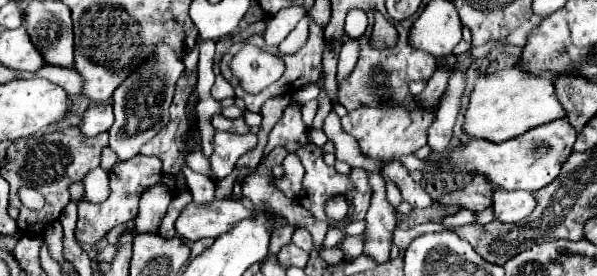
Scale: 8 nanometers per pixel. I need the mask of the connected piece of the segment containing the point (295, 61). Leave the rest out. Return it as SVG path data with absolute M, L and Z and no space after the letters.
M310 21L310 37L308 37L308 43L306 43L306 45L304 45L296 55L292 55L292 57L284 57L284 65L286 65L286 69L284 69L282 77L280 77L276 83L268 85L264 91L256 93L256 95L252 95L252 93L248 93L248 91L244 91L244 89L242 89L242 85L240 85L240 81L233 76L230 69L230 62L235 54L242 48L242 43L234 43L230 47L228 53L224 55L220 62L220 72L223 77L231 83L234 89L236 89L236 95L244 99L246 109L250 109L250 111L260 111L260 107L262 107L262 103L264 103L266 99L270 99L270 97L274 97L274 95L280 95L282 90L296 89L296 87L304 87L304 85L308 85L308 83L316 83L317 81L320 81L320 77L322 77L322 55L324 55L324 45L326 45L326 43L324 43L322 27L320 27L316 21Z

